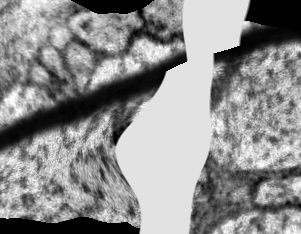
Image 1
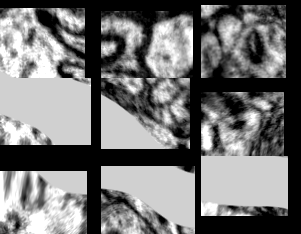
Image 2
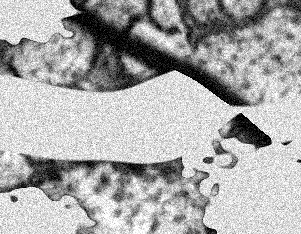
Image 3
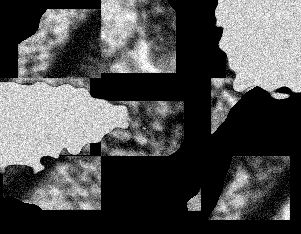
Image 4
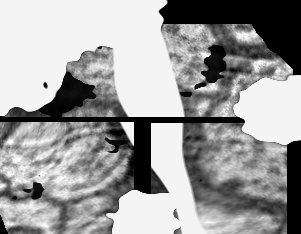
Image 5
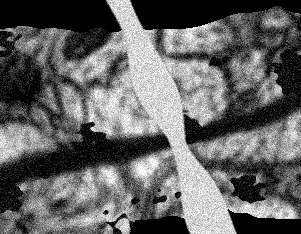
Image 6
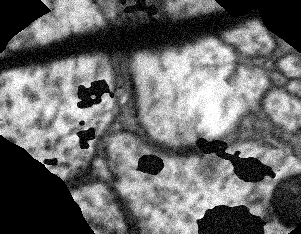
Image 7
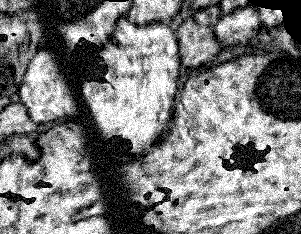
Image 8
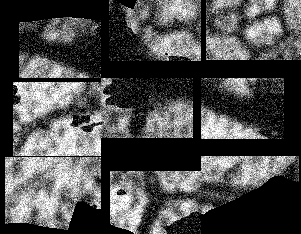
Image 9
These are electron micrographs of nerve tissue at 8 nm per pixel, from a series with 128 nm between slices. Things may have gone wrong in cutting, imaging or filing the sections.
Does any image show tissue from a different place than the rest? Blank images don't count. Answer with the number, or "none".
2

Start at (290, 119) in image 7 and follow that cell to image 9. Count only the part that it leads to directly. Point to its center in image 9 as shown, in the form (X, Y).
(267, 32)

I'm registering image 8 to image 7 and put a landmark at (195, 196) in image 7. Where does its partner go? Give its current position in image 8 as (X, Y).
(211, 156)

